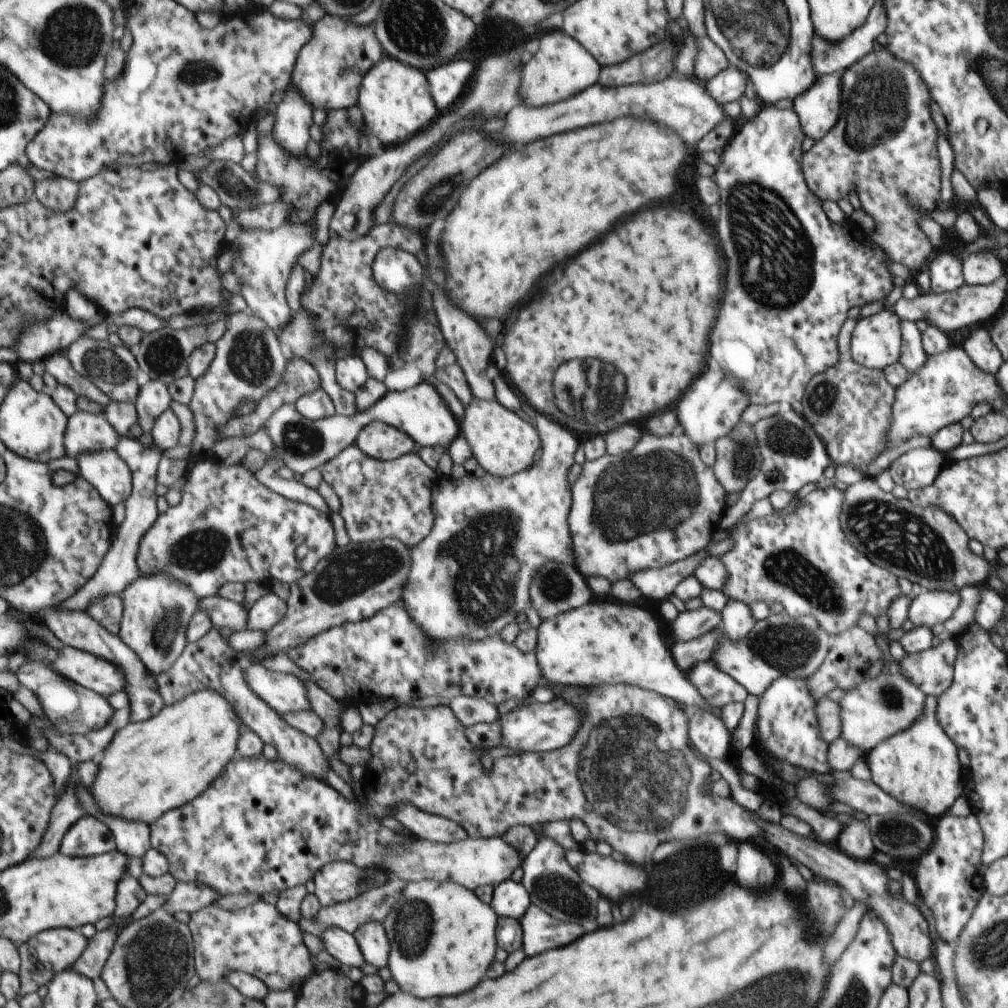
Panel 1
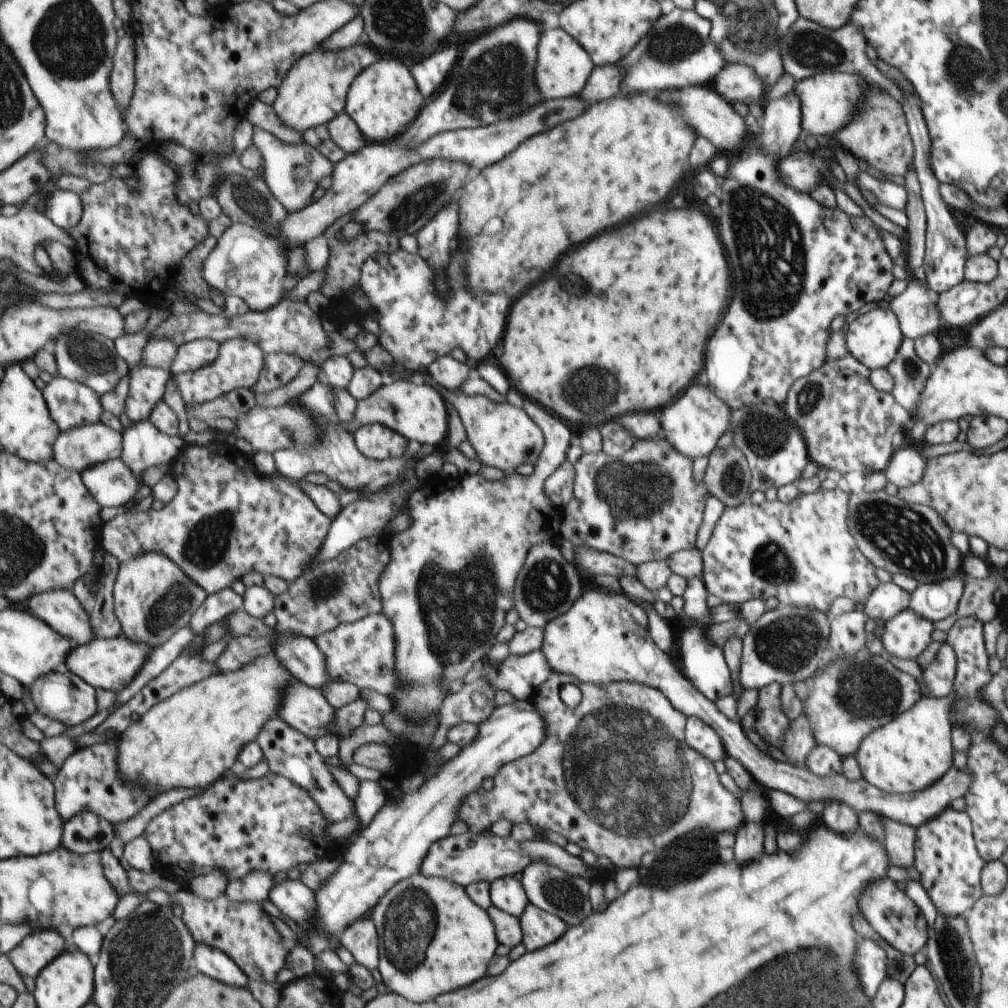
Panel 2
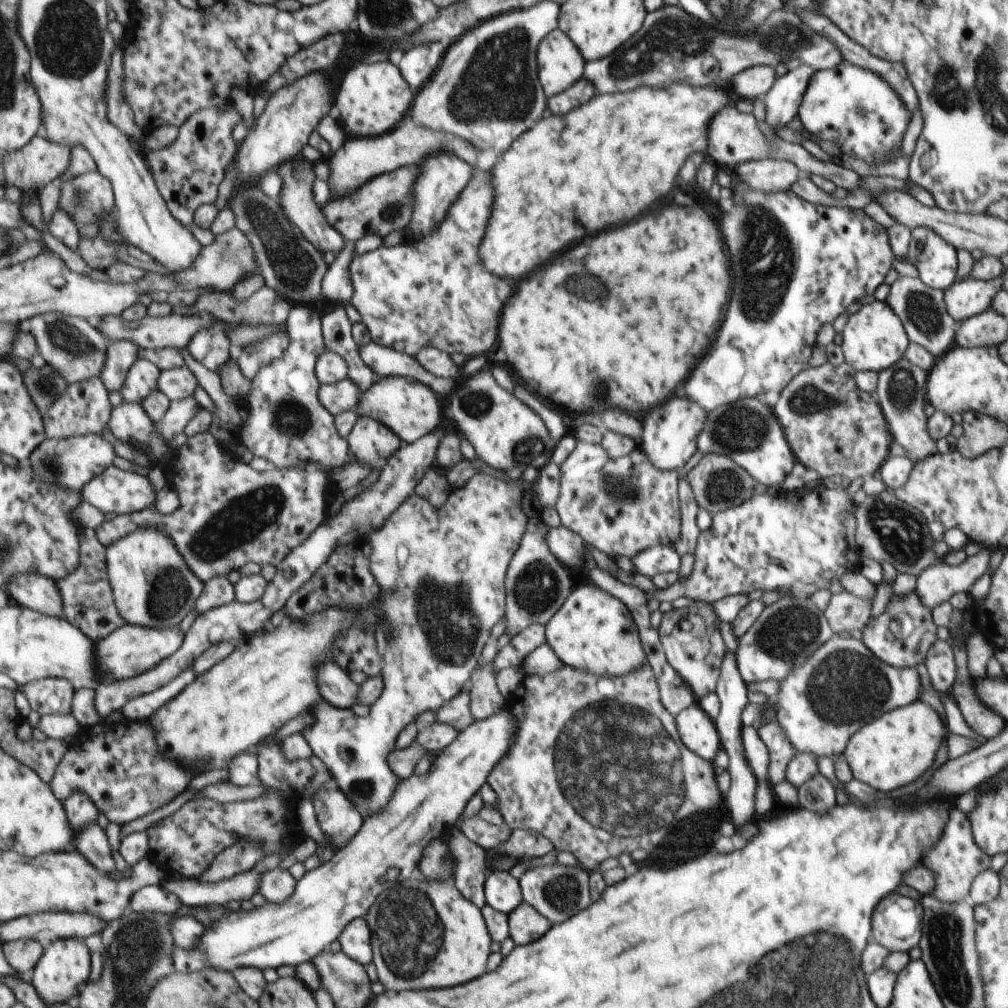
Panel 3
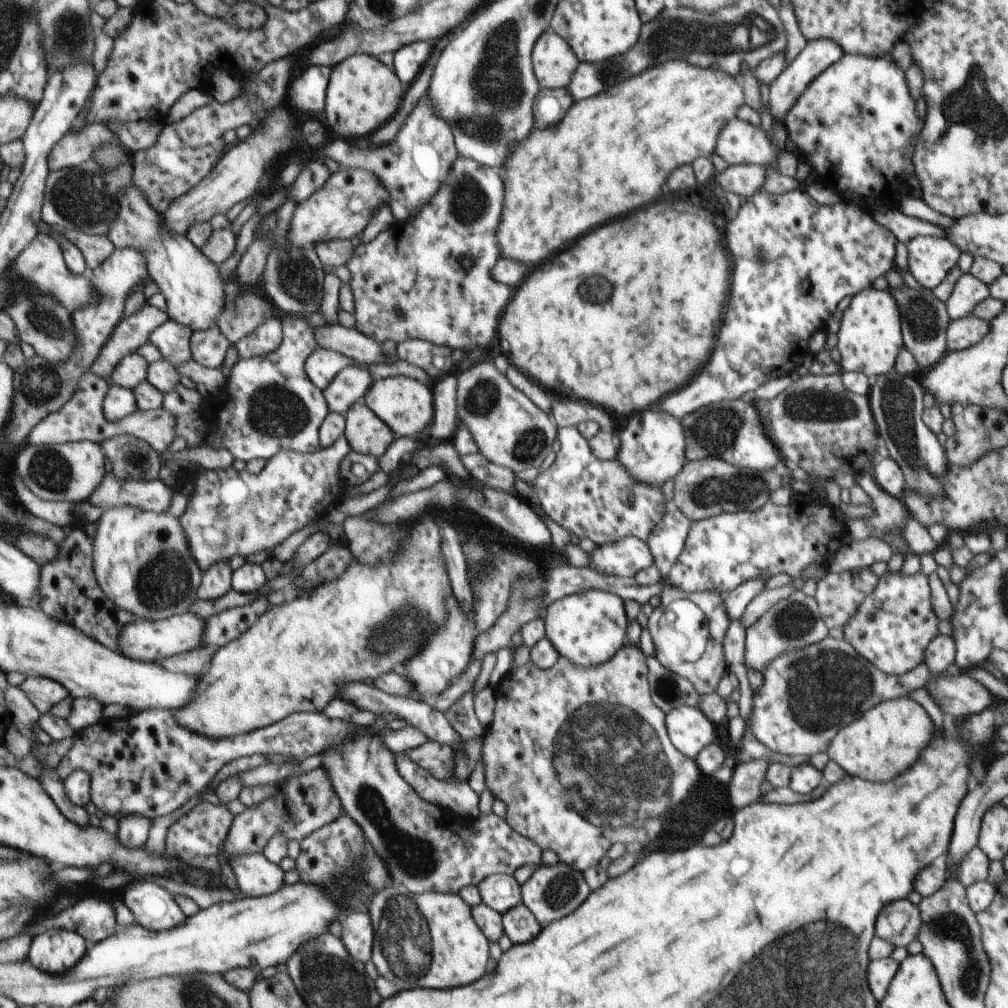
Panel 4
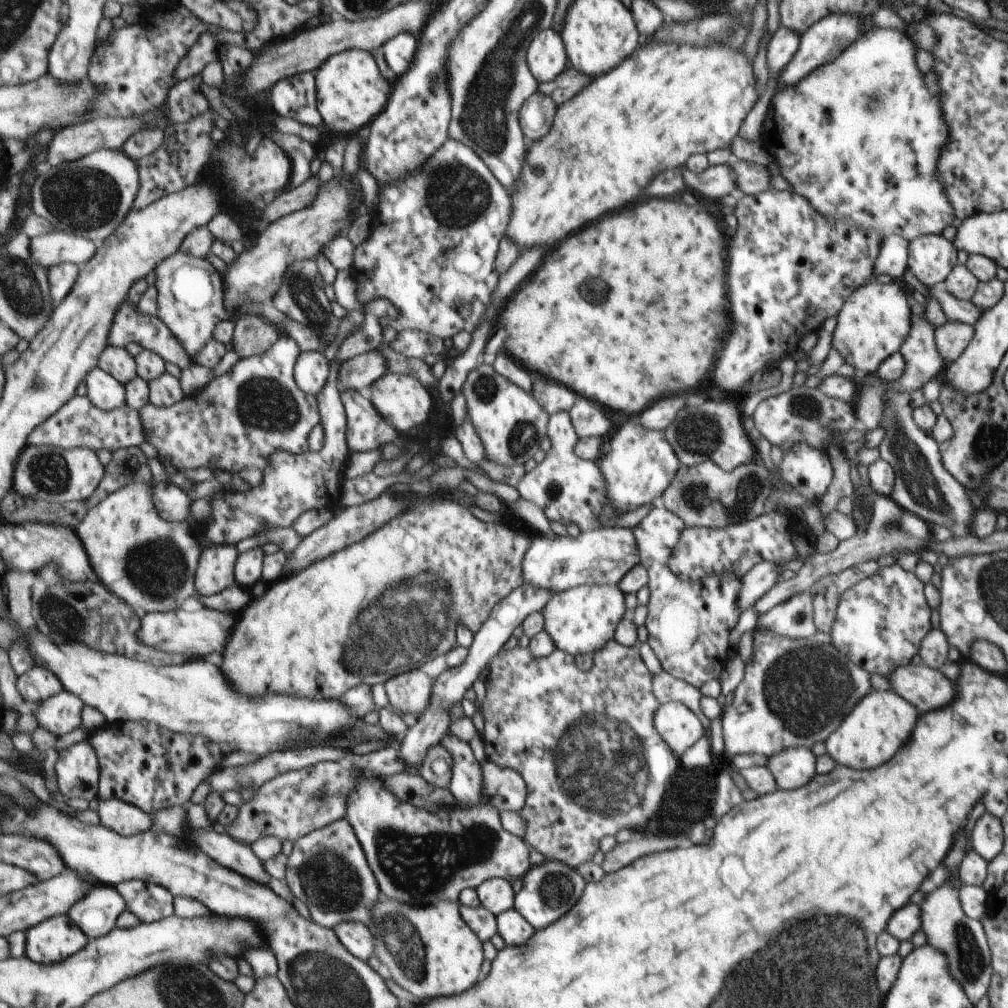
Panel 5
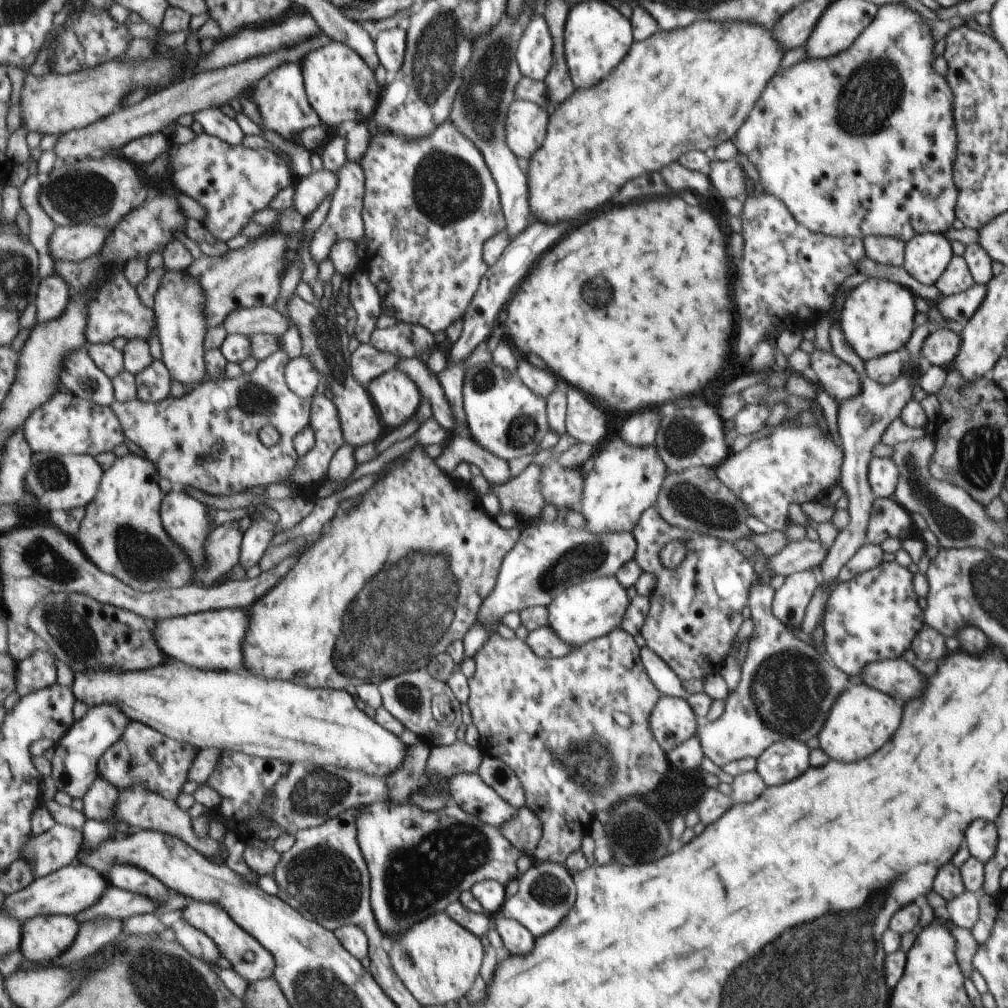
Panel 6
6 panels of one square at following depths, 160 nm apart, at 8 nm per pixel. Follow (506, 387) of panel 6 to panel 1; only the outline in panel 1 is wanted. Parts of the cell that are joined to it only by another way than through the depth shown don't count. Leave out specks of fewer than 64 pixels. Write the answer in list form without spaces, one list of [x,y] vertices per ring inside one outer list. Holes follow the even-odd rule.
[[[475,398],[466,409],[466,416],[461,422],[462,434],[468,440],[474,457],[480,462],[485,473],[496,477],[511,477],[521,473],[527,466],[531,466],[533,456],[539,448],[539,439],[533,426],[523,422],[517,413],[509,412],[496,400],[484,401]]]

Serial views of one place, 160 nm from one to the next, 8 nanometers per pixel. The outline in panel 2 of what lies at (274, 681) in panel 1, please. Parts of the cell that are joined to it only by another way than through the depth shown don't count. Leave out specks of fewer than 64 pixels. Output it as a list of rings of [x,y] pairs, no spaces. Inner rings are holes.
[[[297,677],[282,694],[279,715],[297,730],[313,740],[332,734],[328,724],[335,718],[337,709],[329,705],[321,689],[313,688]]]

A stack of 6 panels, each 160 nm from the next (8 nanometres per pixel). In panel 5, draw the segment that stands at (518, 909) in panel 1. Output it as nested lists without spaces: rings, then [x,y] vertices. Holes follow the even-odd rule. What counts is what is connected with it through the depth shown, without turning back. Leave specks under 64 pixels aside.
[[[491,878],[483,882],[482,886],[476,889],[479,894],[483,908],[495,918],[501,912],[506,912],[513,907],[513,890],[510,882],[503,878]]]

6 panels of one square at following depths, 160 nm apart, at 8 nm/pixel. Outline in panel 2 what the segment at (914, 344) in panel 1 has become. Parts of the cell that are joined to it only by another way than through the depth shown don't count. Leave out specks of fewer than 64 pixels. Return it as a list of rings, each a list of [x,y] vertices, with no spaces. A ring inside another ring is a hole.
[[[902,337],[901,348],[886,369],[894,378],[890,393],[894,394],[895,402],[910,413],[931,371],[930,366],[915,352],[914,339]]]

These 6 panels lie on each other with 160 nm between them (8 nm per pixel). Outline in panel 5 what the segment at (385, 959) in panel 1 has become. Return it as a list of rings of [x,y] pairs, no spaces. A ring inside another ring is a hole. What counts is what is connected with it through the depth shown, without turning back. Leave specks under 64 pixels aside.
[[[343,922],[333,930],[347,950],[360,960],[367,961],[375,954],[373,931],[363,922]]]

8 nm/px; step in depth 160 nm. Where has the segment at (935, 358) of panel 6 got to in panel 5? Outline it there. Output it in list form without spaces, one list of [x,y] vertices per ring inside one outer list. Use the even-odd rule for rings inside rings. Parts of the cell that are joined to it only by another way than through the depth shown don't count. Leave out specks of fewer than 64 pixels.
[[[957,321],[945,322],[933,332],[935,350],[944,363],[958,361],[966,347],[970,345],[972,337],[974,337],[973,326]]]

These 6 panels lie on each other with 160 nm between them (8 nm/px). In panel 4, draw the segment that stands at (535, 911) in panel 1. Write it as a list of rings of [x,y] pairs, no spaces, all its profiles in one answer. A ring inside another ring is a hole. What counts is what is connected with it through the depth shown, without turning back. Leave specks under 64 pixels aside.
[[[521,902],[502,914],[502,926],[513,945],[533,941],[543,927]]]

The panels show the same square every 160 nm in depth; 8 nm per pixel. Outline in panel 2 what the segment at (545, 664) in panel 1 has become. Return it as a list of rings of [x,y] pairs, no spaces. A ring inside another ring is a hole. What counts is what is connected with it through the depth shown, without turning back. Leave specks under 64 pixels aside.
[[[585,590],[580,594],[580,597],[571,605],[571,608],[550,620],[543,628],[542,643],[540,650],[546,657],[551,670],[555,673],[574,676],[578,681],[584,683],[595,683],[598,685],[605,685],[610,682],[629,681],[630,683],[639,683],[648,687],[662,691],[669,699],[672,706],[688,717],[697,717],[702,719],[704,723],[708,723],[725,742],[726,751],[729,757],[737,759],[744,769],[752,776],[753,780],[763,789],[772,788],[777,789],[806,803],[812,800],[823,800],[824,802],[837,801],[848,806],[851,810],[857,813],[872,812],[877,816],[889,819],[904,825],[909,825],[917,828],[929,821],[930,818],[936,817],[939,813],[949,808],[951,800],[964,796],[966,790],[970,786],[970,778],[963,770],[948,770],[947,778],[935,782],[927,789],[923,789],[917,793],[909,794],[893,794],[887,791],[882,791],[871,783],[868,783],[863,777],[855,779],[848,779],[844,774],[839,772],[831,776],[819,776],[808,771],[804,766],[795,766],[789,762],[779,762],[759,751],[747,739],[746,734],[738,722],[733,722],[728,719],[716,706],[713,701],[710,701],[701,691],[697,690],[694,684],[681,675],[671,658],[667,653],[659,648],[649,636],[648,618],[646,612],[630,597],[625,594],[606,595],[599,590]]]

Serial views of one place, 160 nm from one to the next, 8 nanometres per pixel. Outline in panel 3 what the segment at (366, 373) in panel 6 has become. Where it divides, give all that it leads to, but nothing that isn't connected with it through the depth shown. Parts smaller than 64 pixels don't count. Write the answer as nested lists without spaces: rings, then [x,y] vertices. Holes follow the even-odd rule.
[[[350,377],[337,384],[321,384],[318,393],[323,406],[335,416],[347,411],[357,413],[360,396],[363,394]]]

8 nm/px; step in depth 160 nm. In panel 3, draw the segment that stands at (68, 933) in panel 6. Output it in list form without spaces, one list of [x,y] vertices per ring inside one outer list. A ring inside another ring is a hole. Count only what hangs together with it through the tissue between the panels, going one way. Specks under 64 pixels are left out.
[[[68,938],[55,941],[46,947],[42,960],[34,968],[33,984],[42,999],[49,1004],[65,1003],[75,994],[79,994],[79,986],[89,982],[91,976],[91,954],[84,939]]]

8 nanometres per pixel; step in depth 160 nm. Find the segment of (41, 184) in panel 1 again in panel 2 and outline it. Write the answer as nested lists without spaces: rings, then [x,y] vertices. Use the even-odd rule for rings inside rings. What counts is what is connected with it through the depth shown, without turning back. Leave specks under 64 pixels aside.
[[[55,189],[48,197],[45,197],[44,214],[59,228],[67,231],[77,226],[84,215],[82,197],[75,191]]]

